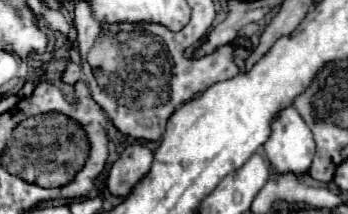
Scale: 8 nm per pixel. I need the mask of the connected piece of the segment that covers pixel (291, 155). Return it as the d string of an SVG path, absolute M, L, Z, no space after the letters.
M293 106L283 108L271 122L271 134L267 138L267 142L263 144L263 150L267 154L267 158L271 160L273 168L277 172L295 172L295 174L305 174L311 166L313 154L315 154L315 142L313 136L309 132L309 128L305 126L305 122L301 120L299 112Z

